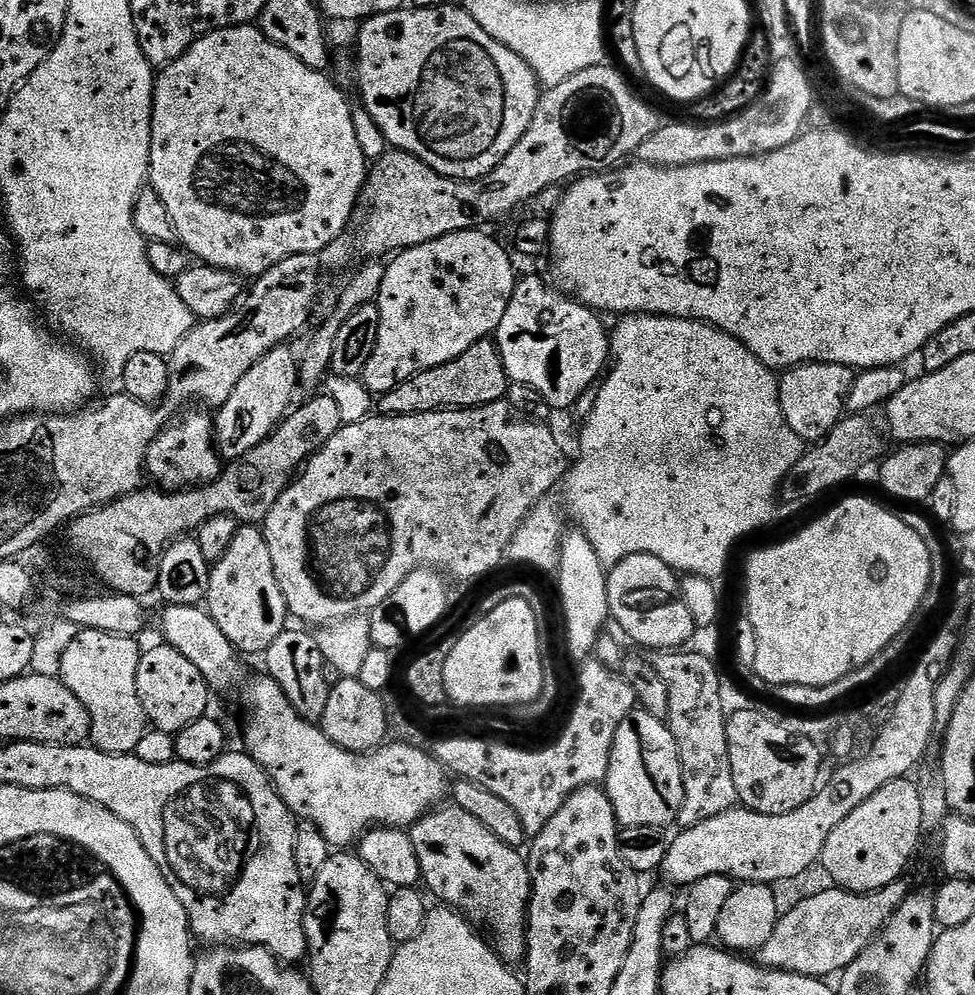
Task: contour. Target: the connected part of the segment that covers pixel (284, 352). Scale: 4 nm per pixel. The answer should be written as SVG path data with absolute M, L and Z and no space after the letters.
M288 346L270 350L261 360L254 362L254 366L242 374L242 382L234 386L234 394L230 394L230 398L215 413L215 441L221 457L228 462L237 460L262 443L293 407L296 386L298 356Z

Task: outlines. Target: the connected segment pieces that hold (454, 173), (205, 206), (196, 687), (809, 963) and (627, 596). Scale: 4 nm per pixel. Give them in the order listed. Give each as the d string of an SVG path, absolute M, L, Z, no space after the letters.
M452 2L445 3L443 8L413 8L405 6L398 12L387 12L370 16L359 25L360 37L356 40L356 72L360 75L360 96L362 107L378 122L378 130L388 139L389 145L393 149L401 152L410 152L417 156L426 166L430 166L438 174L450 177L451 180L477 180L486 174L490 174L510 154L510 150L526 134L528 127L532 125L532 119L536 113L536 107L540 105L542 95L541 85L538 83L535 72L529 68L528 64L514 50L506 50L470 14L465 12L463 7L452 5Z
M239 24L236 28L223 28L206 34L189 46L182 58L159 69L152 86L152 145L148 163L150 187L166 205L172 227L176 230L177 241L195 259L197 256L201 265L221 268L244 278L259 278L278 262L294 254L318 254L327 244L333 244L339 236L345 235L347 228L344 227L347 226L352 211L361 203L370 161L362 154L358 137L354 134L353 105L348 104L347 98L324 75L323 71L306 66L298 58L294 58L290 50L270 42L270 38L266 38L259 27L252 24Z
M163 642L157 644L157 648L149 652L147 649L138 662L138 698L155 731L175 734L196 720L205 719L210 689L198 666L186 654Z
M903 879L895 880L877 892L848 892L844 888L828 886L825 892L816 892L798 901L776 921L774 934L770 934L759 948L759 963L779 972L817 978L832 978L828 976L843 973L884 929L894 910L902 906L906 895L904 883Z
M634 554L627 556L622 562L611 565L607 573L609 610L611 619L633 640L644 648L660 648L656 650L680 650L691 641L698 631L696 619L686 602L678 595L678 576L662 558L654 558L650 554Z

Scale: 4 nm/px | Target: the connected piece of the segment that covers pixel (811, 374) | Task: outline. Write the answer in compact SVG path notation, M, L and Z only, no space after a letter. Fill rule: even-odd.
M799 364L797 368L787 369L778 383L782 414L790 430L806 442L819 442L829 436L845 415L853 379L853 369L845 364Z

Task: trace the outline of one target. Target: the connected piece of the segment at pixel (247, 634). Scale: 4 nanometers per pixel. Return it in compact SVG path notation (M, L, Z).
M240 526L230 542L229 549L222 558L211 565L208 574L208 595L206 597L206 611L218 622L218 630L226 634L237 653L257 652L263 654L268 647L286 630L284 624L290 620L290 613L286 606L286 598L282 598L282 590L278 586L278 578L274 574L274 562L270 562L270 550L266 546L263 531L256 526Z

